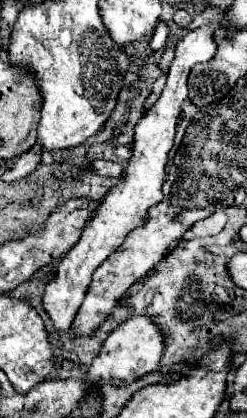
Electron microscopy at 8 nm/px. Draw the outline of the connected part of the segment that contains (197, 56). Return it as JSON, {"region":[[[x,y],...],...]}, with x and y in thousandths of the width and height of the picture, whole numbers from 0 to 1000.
{"region":[[[810,65],[794,74],[769,74],[745,84],[745,93],[729,93],[713,103],[713,136],[688,156],[672,208],[648,222],[640,242],[591,266],[591,275],[551,299],[551,323],[543,323],[543,347],[534,347],[543,366],[534,366],[534,380],[518,385],[502,428],[470,447],[453,447],[429,462],[429,471],[397,486],[397,500],[381,505],[372,529],[348,538],[324,577],[243,620],[227,667],[186,682],[170,725],[178,725],[178,739],[202,754],[219,787],[235,797],[267,797],[283,787],[300,754],[348,706],[348,687],[364,682],[372,653],[478,591],[494,591],[494,581],[526,553],[543,553],[591,533],[599,500],[656,481],[656,471],[664,471],[656,438],[664,438],[664,419],[672,419],[664,395],[680,385],[680,361],[704,342],[729,251],[761,232],[761,213],[753,213],[761,175],[794,151],[850,146],[866,136],[866,122],[874,122],[874,98],[866,98],[858,65]]]}

